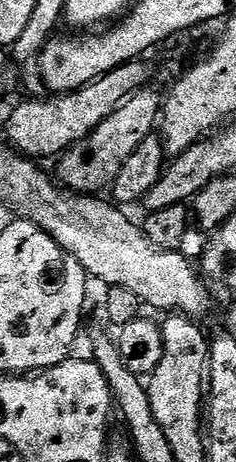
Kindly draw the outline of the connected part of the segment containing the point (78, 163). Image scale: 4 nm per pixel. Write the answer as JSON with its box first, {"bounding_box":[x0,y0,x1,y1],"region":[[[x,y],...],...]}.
{"bounding_box":[58,90,161,194],"region":[[[140,90],[121,105],[109,118],[105,118],[87,137],[78,144],[72,144],[63,153],[59,164],[58,179],[70,191],[80,194],[99,194],[103,187],[114,185],[125,158],[145,142],[147,136],[156,131],[161,116],[161,96],[152,90]]]}

